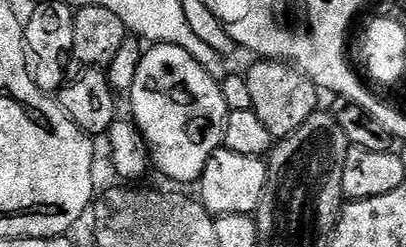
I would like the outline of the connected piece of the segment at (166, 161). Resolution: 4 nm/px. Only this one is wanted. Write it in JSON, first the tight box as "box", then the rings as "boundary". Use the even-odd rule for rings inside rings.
{"box":[130,44,229,183],"boundary":[[[152,44],[140,55],[130,97],[130,118],[148,145],[151,165],[156,165],[172,182],[199,183],[210,156],[215,150],[221,149],[224,140],[224,125],[229,108],[223,98],[221,83],[213,80],[210,72],[206,72],[206,68],[202,68],[202,64],[198,64],[198,60],[194,60],[186,48],[178,48],[174,44]]]}

